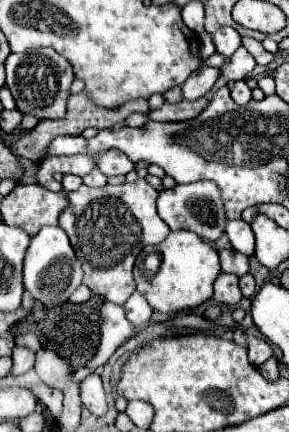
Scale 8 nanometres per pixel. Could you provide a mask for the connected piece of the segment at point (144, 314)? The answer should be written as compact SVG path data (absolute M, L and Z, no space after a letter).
M134 292L134 294L126 300L124 310L126 310L126 318L128 318L136 328L146 328L146 326L150 324L152 308L150 308L150 304L146 302L146 298L142 298L142 294Z

